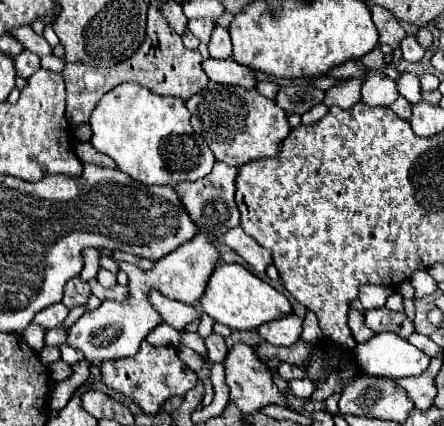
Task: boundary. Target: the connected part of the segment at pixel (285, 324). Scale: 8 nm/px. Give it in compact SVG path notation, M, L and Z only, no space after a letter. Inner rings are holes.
M289 313L285 317L279 317L275 321L261 325L259 335L275 347L289 347L299 339L301 325L303 325L303 319L295 313Z

